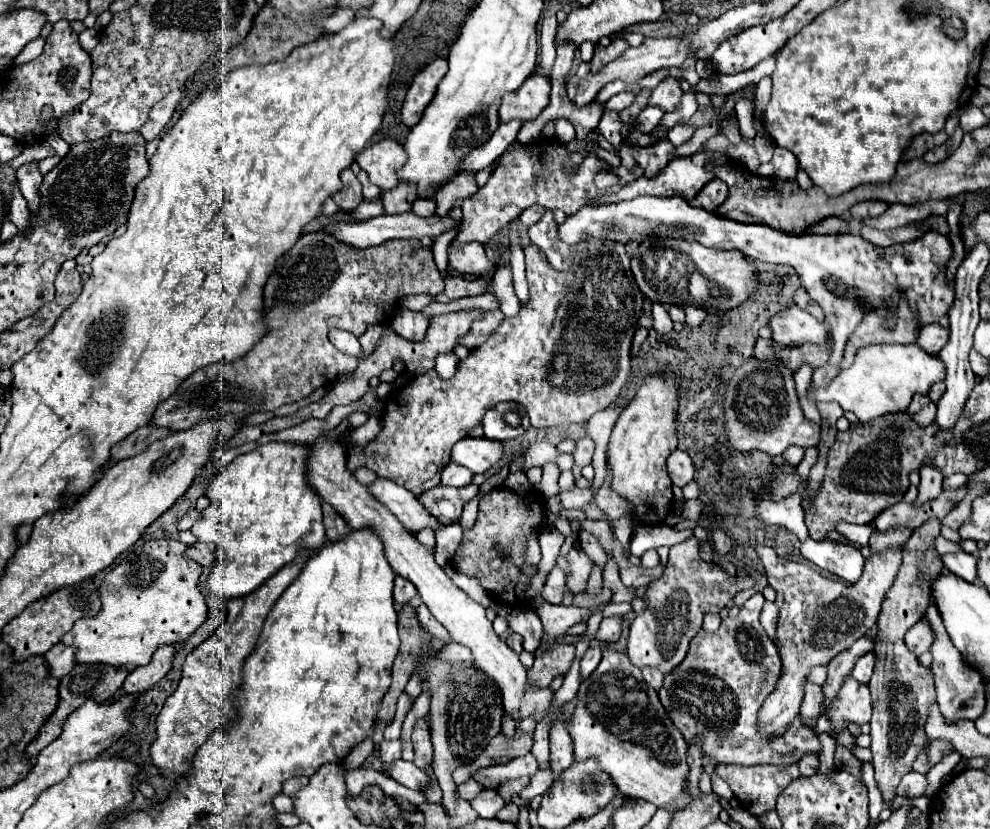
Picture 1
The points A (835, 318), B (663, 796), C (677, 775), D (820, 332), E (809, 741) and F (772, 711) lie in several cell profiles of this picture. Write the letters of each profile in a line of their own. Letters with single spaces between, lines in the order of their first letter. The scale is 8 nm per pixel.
A
B C
D
E
F

